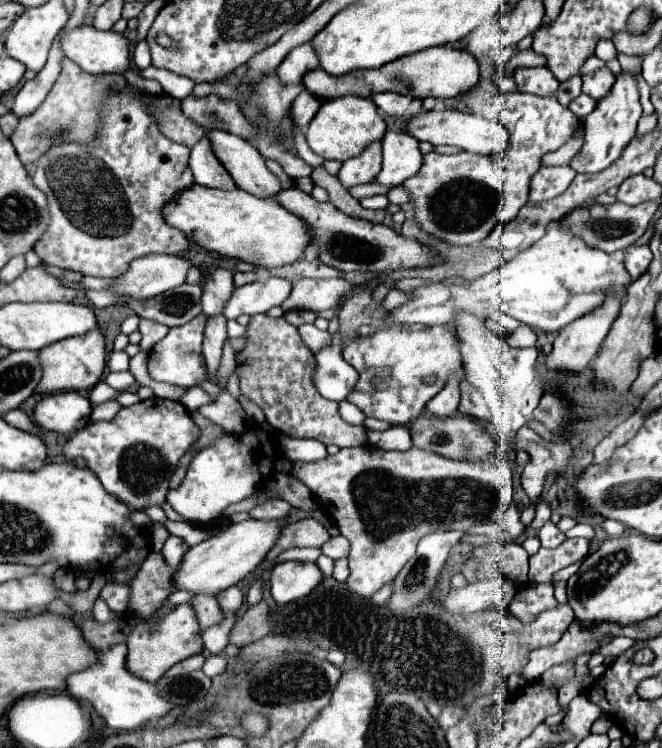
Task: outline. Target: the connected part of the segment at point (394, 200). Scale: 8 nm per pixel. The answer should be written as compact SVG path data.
M397 186L397 188L391 188L387 192L387 198L389 198L391 204L405 204L405 202L409 202L411 196L407 194L407 190L403 186Z

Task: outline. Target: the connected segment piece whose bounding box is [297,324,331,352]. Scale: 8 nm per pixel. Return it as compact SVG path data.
M307 324L307 326L299 326L297 328L299 330L299 336L303 338L303 342L307 344L307 348L313 352L317 352L317 350L321 350L327 342L329 342L329 338L331 338L331 334L329 332L321 332L321 330L317 330L313 324Z

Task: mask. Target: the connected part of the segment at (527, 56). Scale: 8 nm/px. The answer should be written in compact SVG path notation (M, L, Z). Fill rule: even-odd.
M527 48L527 50L521 50L517 52L511 62L505 66L505 76L511 76L511 70L517 68L517 66L543 66L543 54L535 54L533 48Z

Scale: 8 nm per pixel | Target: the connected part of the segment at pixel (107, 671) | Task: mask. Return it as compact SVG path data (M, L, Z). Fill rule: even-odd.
M115 644L107 652L97 652L97 654L99 654L97 664L89 666L87 670L79 674L71 674L67 678L67 692L77 700L89 702L95 708L95 712L101 718L105 718L105 724L109 728L117 732L129 732L151 720L167 716L173 710L175 704L161 696L157 684L145 682L127 670L125 666L127 646L125 644Z

